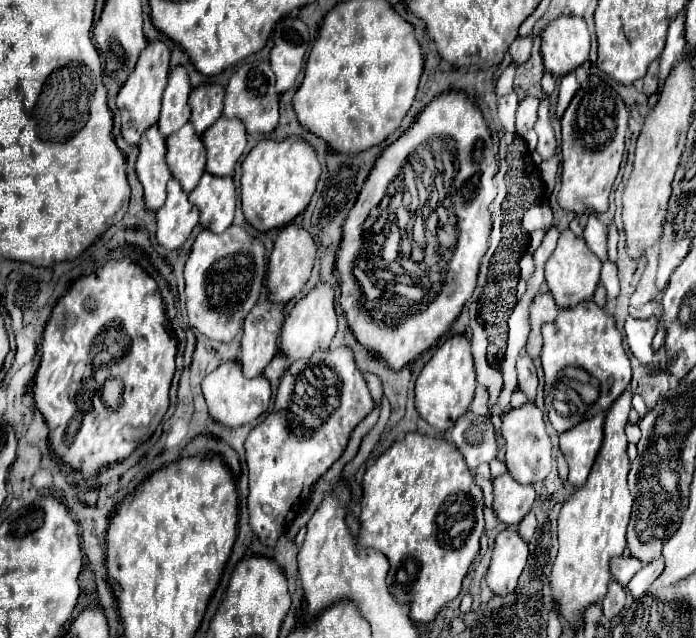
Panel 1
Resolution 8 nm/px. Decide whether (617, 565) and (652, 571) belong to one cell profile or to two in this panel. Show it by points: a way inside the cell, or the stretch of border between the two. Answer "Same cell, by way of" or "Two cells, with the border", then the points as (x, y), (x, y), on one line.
Two cells, with the border (626, 587), (631, 578), (644, 565)

